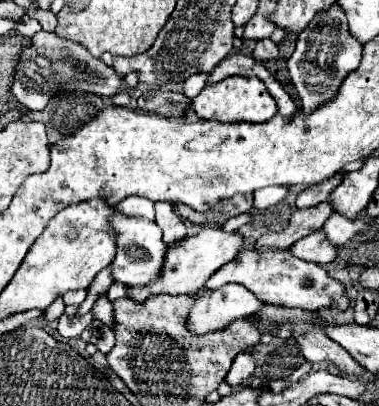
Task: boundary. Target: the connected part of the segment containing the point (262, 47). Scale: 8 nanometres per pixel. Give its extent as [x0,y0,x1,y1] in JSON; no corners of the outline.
[253,39,281,61]

